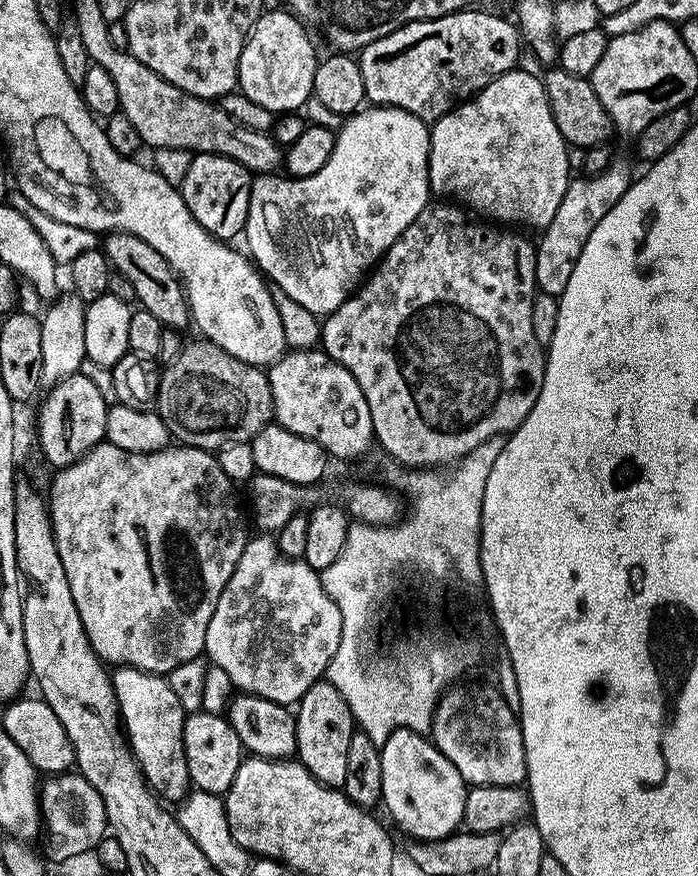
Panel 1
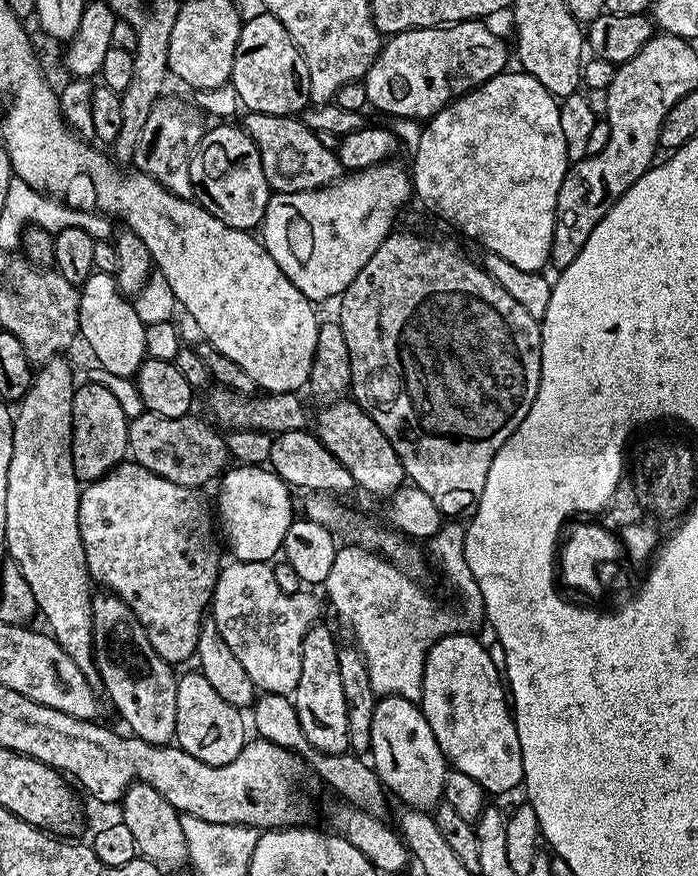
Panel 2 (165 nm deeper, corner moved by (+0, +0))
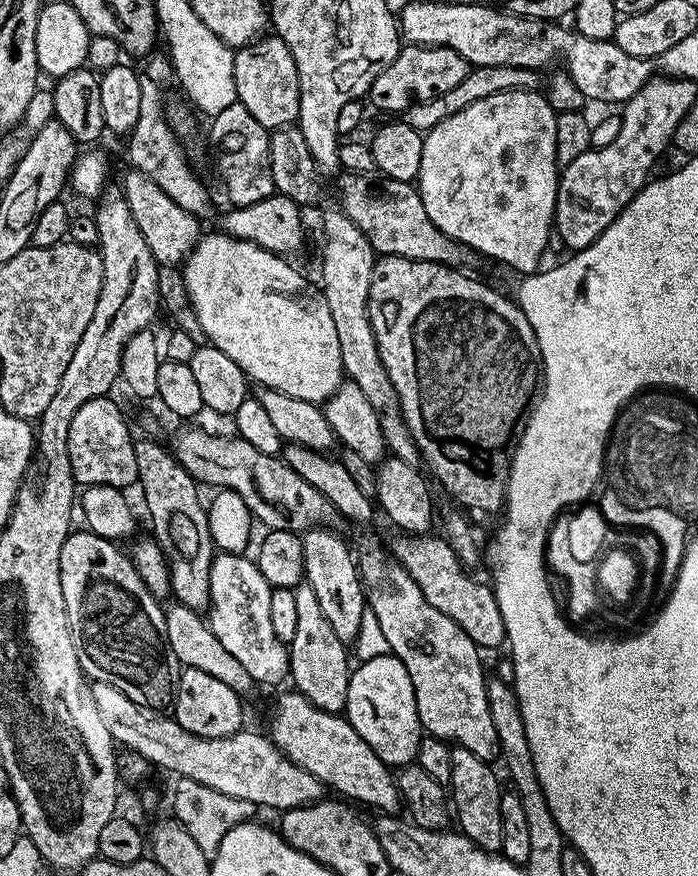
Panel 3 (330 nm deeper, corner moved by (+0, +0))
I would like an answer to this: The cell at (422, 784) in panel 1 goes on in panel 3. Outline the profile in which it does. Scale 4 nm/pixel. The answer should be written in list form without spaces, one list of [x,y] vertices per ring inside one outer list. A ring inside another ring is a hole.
[[[396,656],[370,657],[357,663],[348,678],[348,693],[344,712],[350,726],[378,754],[382,763],[389,766],[403,766],[413,763],[420,749],[422,729],[418,718],[418,706],[414,698],[414,686],[406,666]]]

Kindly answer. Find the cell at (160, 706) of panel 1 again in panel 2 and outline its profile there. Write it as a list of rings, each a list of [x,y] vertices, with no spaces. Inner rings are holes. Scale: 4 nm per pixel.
[[[93,595],[92,641],[103,691],[108,691],[113,706],[128,723],[127,731],[148,744],[171,745],[176,735],[177,673],[172,673],[173,665],[167,664],[150,646],[144,627],[117,596]]]

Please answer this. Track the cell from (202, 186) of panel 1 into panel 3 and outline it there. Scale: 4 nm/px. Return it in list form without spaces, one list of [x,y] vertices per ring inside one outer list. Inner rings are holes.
[[[239,102],[226,106],[222,114],[211,117],[210,124],[212,129],[208,132],[208,144],[216,151],[216,172],[220,175],[229,198],[232,199],[231,203],[236,206],[250,206],[254,202],[262,202],[274,195],[276,187],[268,161],[269,129],[262,127],[258,118],[254,118],[250,110],[246,110],[246,106],[242,106]]]

